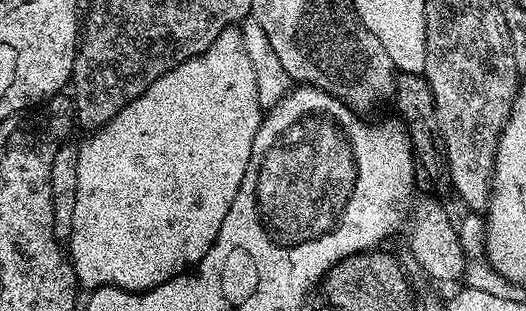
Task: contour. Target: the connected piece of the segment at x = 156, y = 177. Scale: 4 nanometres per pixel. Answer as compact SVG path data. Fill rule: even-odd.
M239 27L222 30L222 34L214 38L212 45L202 55L190 58L178 68L162 74L146 92L130 101L121 112L114 114L112 121L95 129L91 133L92 140L82 144L82 179L78 182L76 191L76 223L74 235L66 241L70 263L76 271L76 282L81 289L121 288L127 292L145 292L154 284L161 284L171 280L173 276L181 275L182 270L195 265L197 260L204 257L204 252L210 250L212 238L220 229L220 220L226 218L228 204L234 202L236 188L242 186L244 165L250 162L252 133L260 129L262 119L262 109L258 102L258 81L252 77L250 58L245 52L246 46L242 46Z

